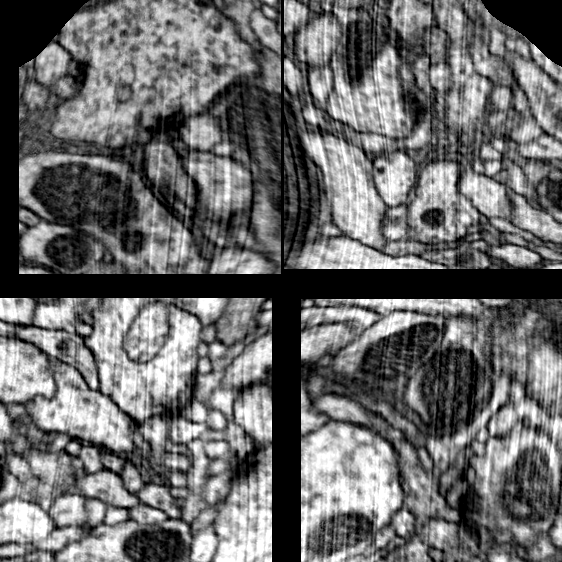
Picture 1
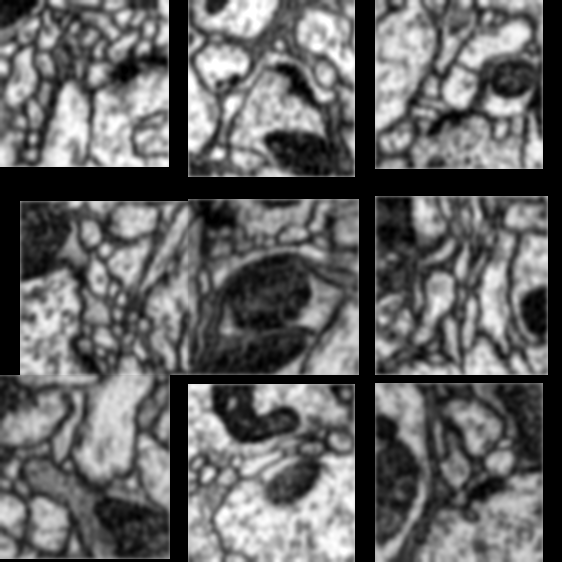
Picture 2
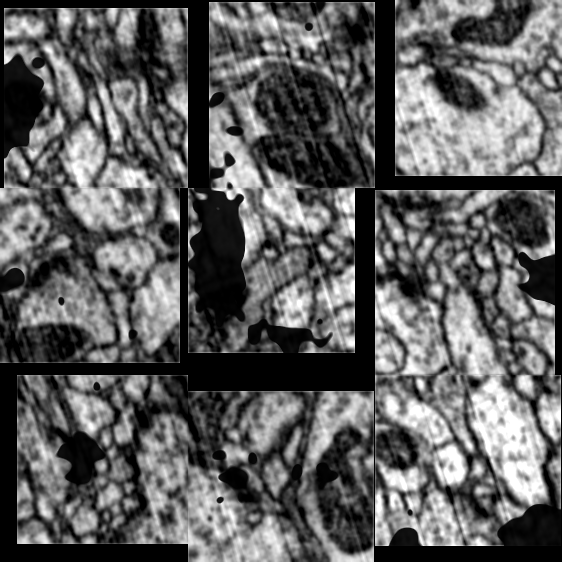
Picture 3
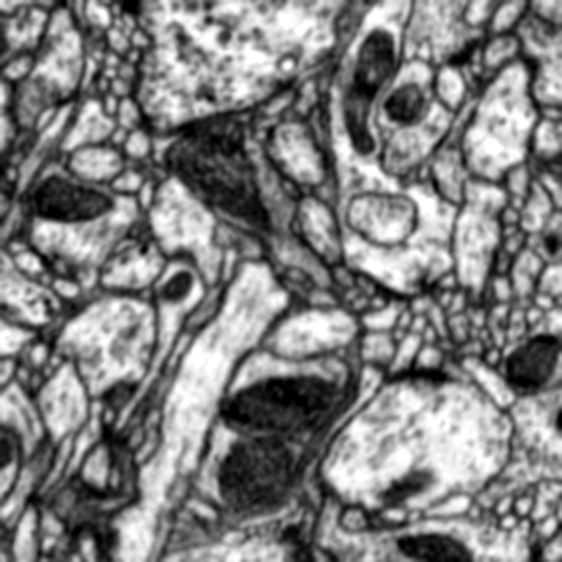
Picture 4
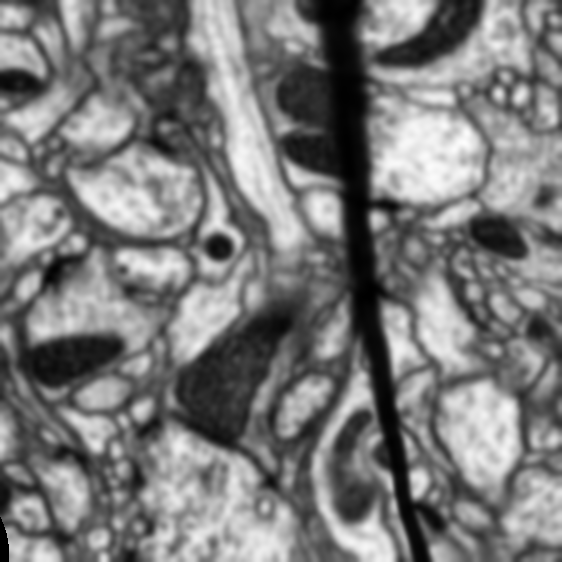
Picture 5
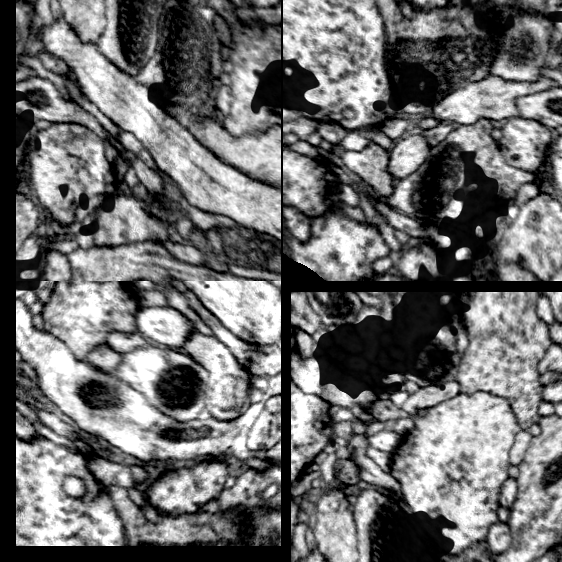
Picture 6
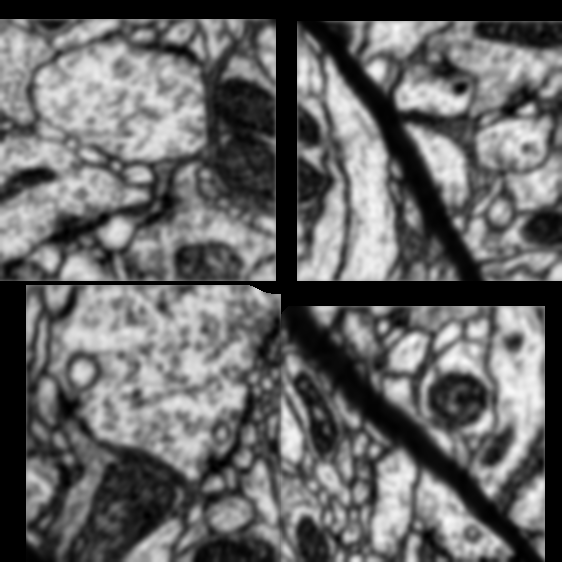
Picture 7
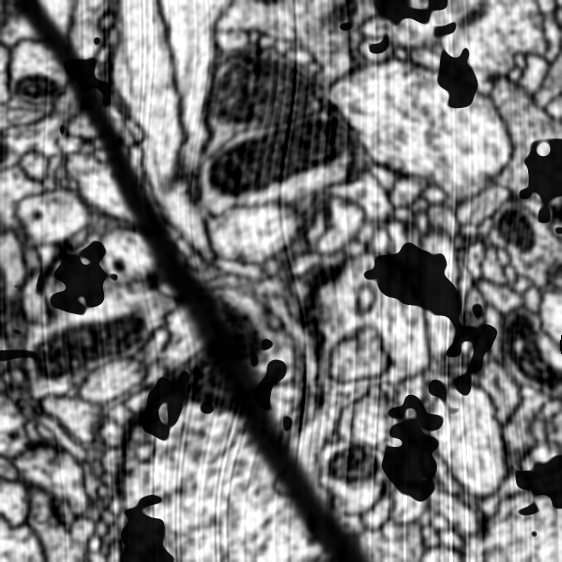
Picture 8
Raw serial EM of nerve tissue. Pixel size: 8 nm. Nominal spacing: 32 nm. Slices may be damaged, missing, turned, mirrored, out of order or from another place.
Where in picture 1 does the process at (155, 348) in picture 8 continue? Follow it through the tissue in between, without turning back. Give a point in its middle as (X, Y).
(318, 78)

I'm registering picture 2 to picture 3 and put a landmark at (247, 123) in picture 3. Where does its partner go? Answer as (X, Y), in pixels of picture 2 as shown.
(319, 312)

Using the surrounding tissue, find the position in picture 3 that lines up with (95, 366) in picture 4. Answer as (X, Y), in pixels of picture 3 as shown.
(111, 182)

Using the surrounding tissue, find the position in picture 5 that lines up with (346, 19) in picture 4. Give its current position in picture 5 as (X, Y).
(312, 540)

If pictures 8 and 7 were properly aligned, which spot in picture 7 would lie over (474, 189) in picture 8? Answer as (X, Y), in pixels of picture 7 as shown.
(89, 46)

